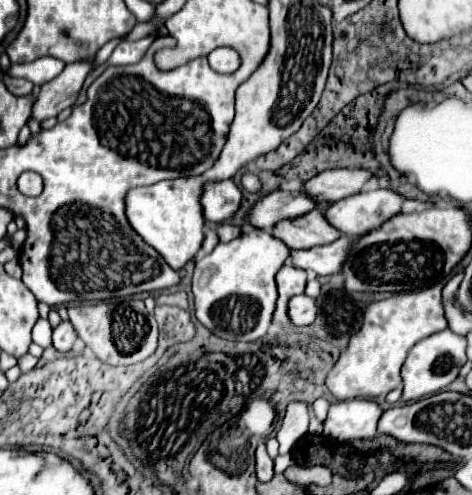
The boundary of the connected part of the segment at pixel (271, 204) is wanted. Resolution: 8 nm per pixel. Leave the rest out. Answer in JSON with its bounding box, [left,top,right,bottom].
[246,190,324,232]

